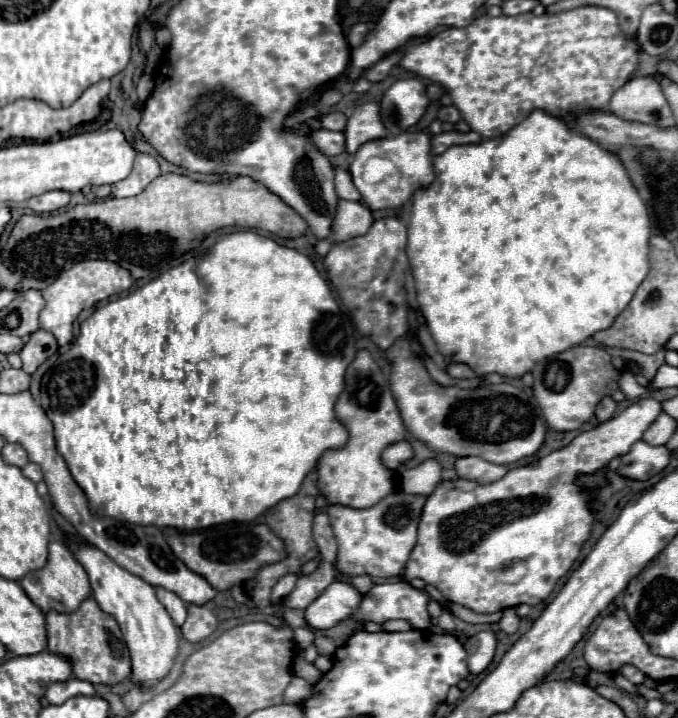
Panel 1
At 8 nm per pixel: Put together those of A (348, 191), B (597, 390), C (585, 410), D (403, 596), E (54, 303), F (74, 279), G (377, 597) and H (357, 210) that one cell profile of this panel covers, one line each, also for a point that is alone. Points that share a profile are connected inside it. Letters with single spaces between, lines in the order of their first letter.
A
B C
D G
E F
H

